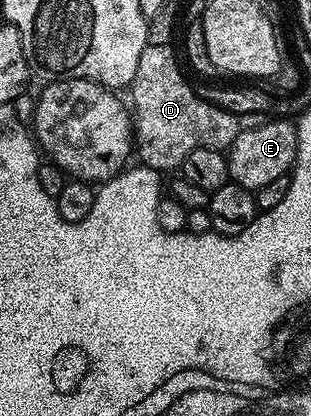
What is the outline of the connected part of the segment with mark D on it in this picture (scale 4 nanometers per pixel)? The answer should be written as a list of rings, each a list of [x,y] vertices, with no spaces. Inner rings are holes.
[[[171,44],[143,48],[141,59],[137,62],[137,74],[129,85],[129,108],[133,113],[133,144],[137,149],[137,156],[143,159],[140,161],[146,167],[153,168],[160,174],[166,174],[170,168],[178,169],[185,157],[198,148],[230,148],[241,131],[240,117],[221,110],[216,104],[210,104],[198,91],[191,89],[190,82],[183,77],[183,72],[179,69],[179,60],[173,49]]]

